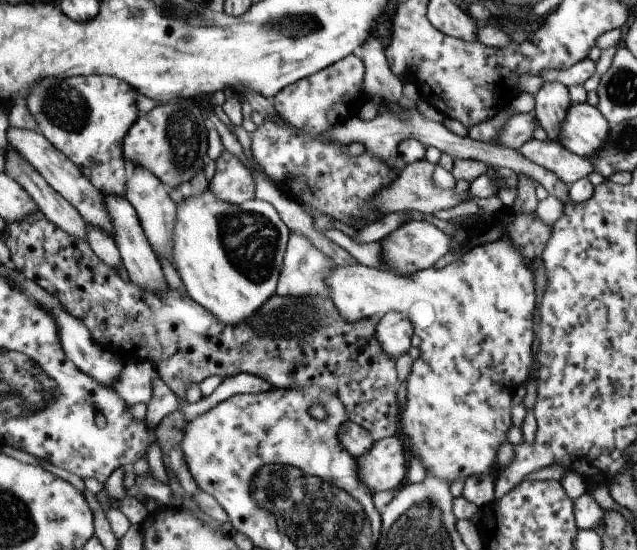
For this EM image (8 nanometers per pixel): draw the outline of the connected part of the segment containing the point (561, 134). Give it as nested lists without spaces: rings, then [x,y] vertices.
[[[574,103],[566,109],[566,117],[558,129],[558,141],[574,155],[590,159],[602,147],[610,125],[591,104]]]

